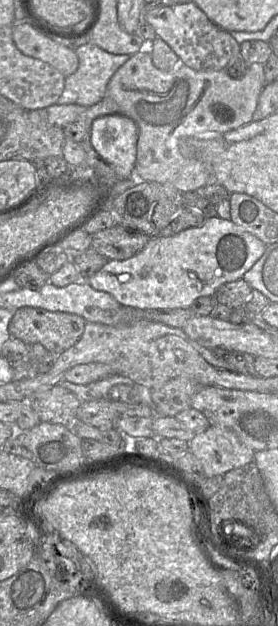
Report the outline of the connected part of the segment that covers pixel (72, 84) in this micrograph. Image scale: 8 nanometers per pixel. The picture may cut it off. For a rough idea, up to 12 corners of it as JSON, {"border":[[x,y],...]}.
{"border":[[92,42],[75,49],[57,104],[90,107],[129,59]]}

